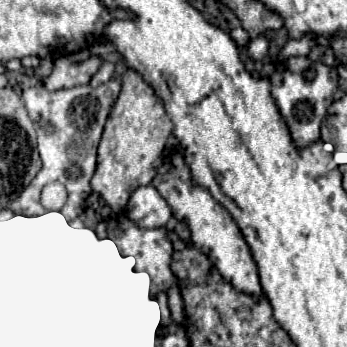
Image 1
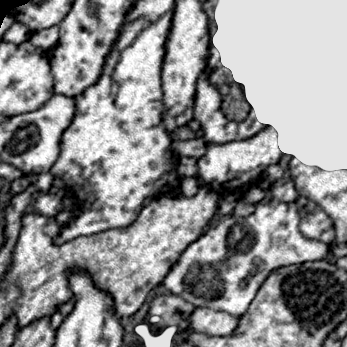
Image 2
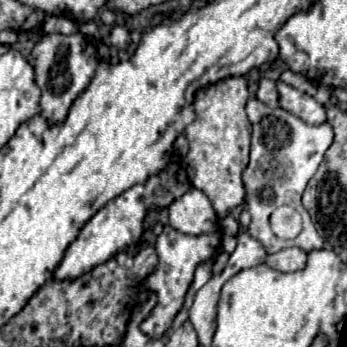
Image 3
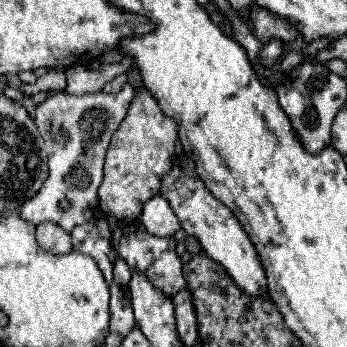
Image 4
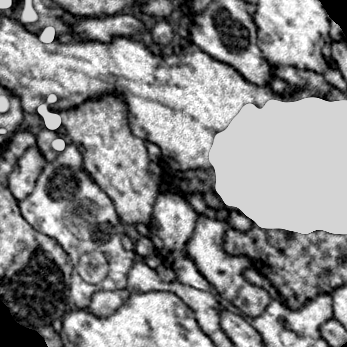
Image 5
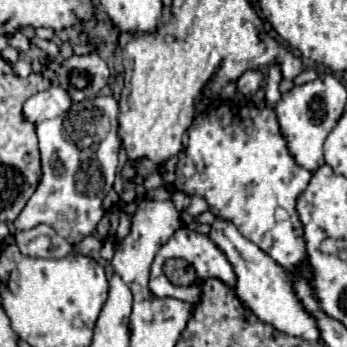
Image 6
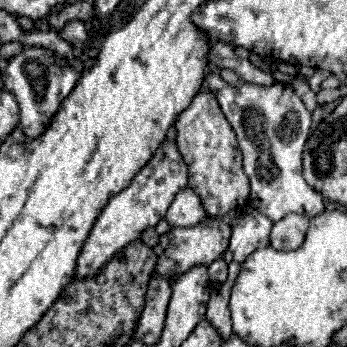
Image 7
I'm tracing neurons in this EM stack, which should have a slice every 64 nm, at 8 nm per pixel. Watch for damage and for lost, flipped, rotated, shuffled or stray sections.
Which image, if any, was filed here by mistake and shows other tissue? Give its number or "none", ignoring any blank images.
none

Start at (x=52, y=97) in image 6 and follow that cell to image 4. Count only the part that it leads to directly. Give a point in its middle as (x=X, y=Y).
(x=81, y=82)

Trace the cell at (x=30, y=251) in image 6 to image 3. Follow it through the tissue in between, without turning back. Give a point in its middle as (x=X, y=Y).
(x=288, y=260)

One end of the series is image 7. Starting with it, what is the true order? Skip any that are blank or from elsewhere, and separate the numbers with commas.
7, 4, 1, 3, 5, 2, 6

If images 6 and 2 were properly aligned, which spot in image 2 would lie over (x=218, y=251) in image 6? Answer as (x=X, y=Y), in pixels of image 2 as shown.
(x=192, y=99)

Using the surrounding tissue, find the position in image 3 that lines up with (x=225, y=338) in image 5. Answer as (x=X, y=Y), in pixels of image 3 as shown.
(x=197, y=344)

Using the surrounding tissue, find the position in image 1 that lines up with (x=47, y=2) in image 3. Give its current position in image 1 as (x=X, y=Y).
(x=334, y=34)

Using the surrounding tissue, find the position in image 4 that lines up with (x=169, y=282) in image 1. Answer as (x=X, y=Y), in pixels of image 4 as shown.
(x=179, y=291)

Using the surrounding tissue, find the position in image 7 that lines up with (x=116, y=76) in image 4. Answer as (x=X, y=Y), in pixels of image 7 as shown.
(x=234, y=69)

